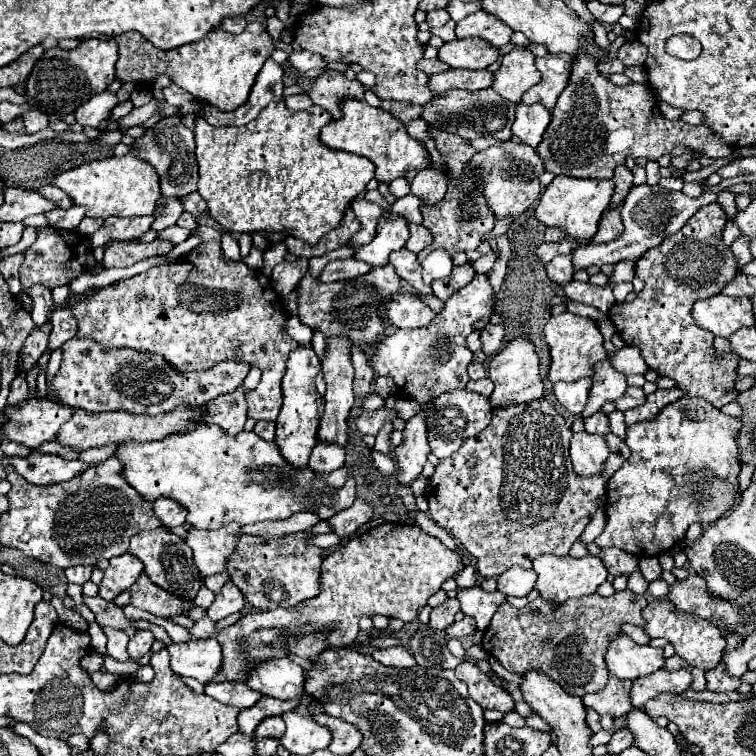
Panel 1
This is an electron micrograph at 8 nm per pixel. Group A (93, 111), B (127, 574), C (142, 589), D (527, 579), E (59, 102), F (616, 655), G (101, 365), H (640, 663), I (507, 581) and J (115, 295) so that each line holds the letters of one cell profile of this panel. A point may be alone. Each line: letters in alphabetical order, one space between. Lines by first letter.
A
B
C
D I
E
F H
G
J

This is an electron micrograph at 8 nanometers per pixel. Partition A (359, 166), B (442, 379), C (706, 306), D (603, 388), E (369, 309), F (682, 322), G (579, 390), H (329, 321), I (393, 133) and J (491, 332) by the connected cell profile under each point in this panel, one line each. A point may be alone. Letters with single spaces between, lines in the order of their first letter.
A
B
C
D
E H
F
G
I
J

